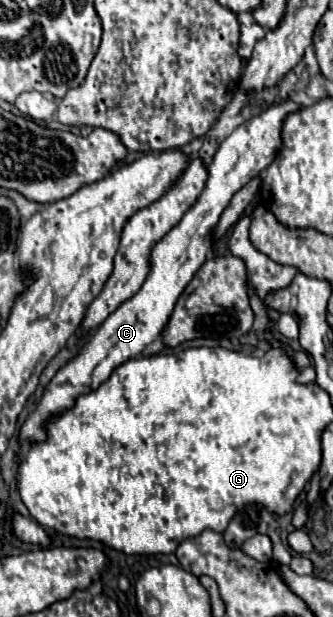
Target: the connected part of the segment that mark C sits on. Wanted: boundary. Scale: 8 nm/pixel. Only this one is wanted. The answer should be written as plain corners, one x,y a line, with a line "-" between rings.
281,100
269,104
259,114
251,116
247,122
237,126
221,144
219,150
209,164
209,178
203,194
199,196
197,204
183,216
183,220
155,246
151,254
151,270
139,288
137,294
133,294
129,300
125,300
95,332
95,336
89,338
89,342
79,350
75,358
71,358
63,368
57,370
57,374
51,378
49,386
43,390
41,400
37,402
35,410
27,416
27,420
19,428
19,444
25,442
43,442
47,438
45,424
53,416
63,414
65,410
73,408
75,400
83,394
89,394
97,390
105,378
125,360
135,358
141,354
141,350
157,340
161,336
161,330
165,328
173,306
185,286
191,282
195,272
203,266
207,252
213,246
215,226
219,222
221,212
231,202
233,194
241,190
245,182
249,182
253,176
265,170
277,152
281,150
281,126
287,114
297,112
301,104
293,100

